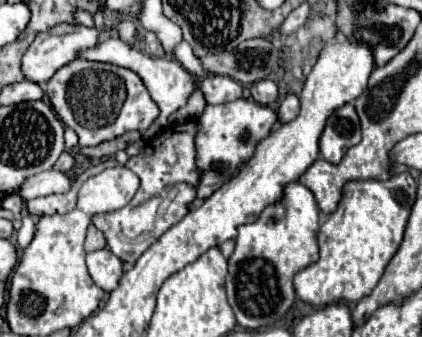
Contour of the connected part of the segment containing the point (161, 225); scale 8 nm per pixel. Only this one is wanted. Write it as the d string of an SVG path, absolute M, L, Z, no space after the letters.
M195 122L173 124L153 138L153 152L141 152L127 160L127 168L141 178L135 198L121 210L95 214L93 224L105 234L107 246L123 262L135 262L167 228L177 224L195 200L199 170L195 168Z

